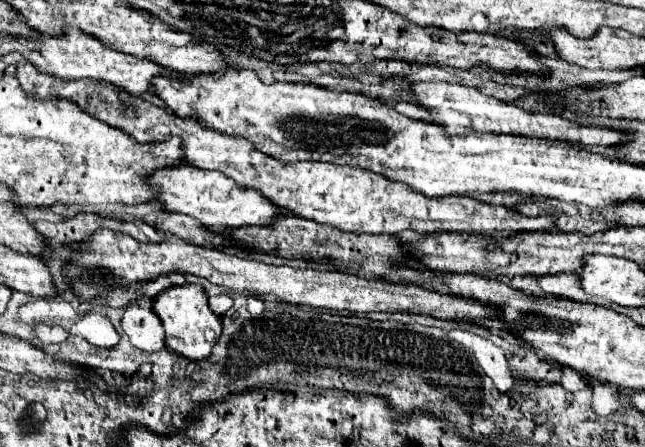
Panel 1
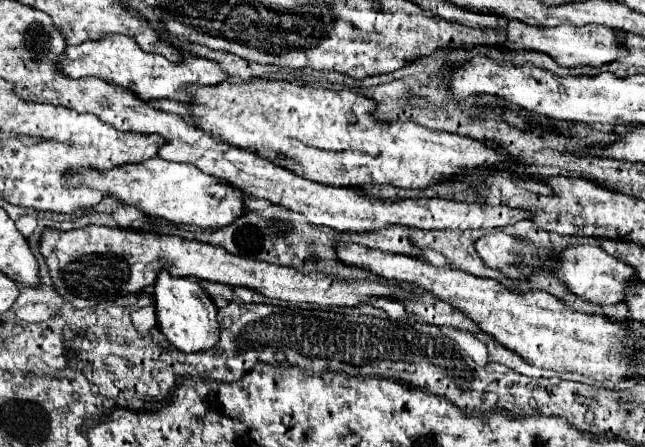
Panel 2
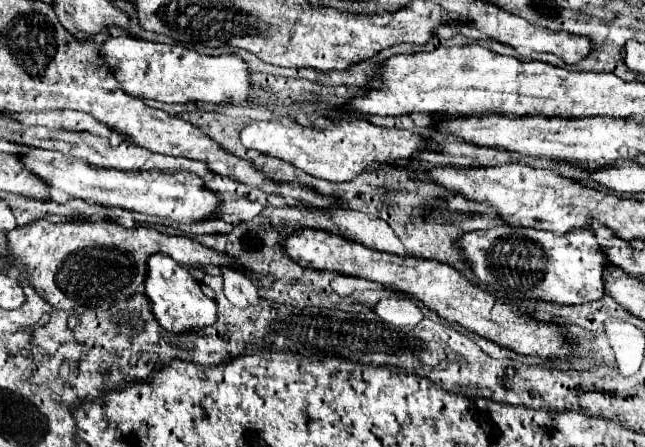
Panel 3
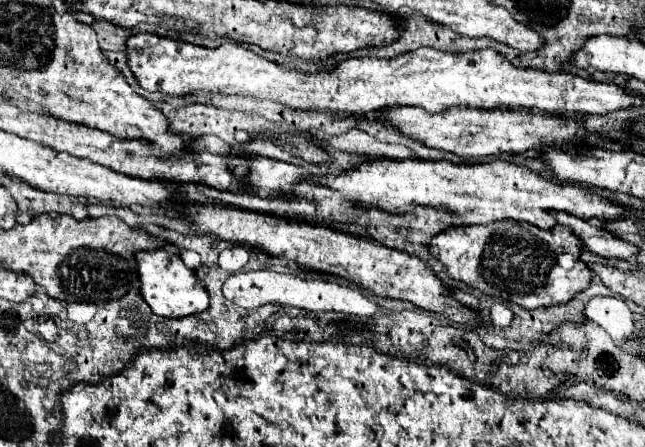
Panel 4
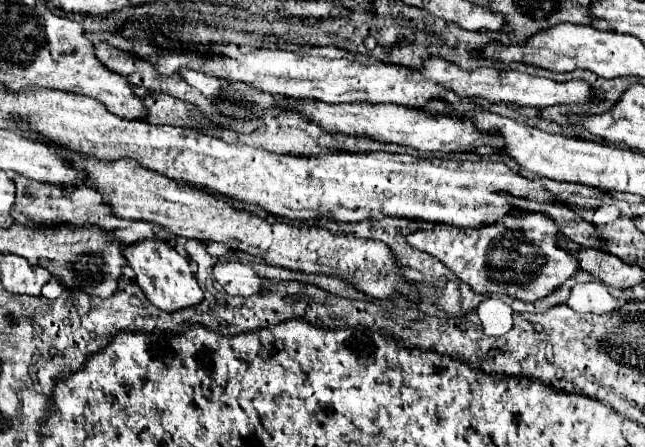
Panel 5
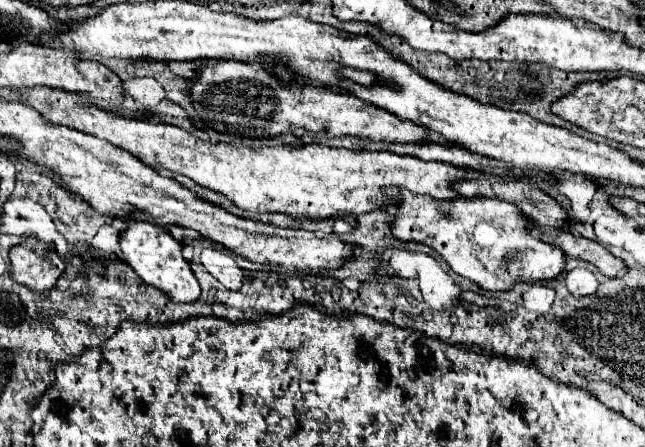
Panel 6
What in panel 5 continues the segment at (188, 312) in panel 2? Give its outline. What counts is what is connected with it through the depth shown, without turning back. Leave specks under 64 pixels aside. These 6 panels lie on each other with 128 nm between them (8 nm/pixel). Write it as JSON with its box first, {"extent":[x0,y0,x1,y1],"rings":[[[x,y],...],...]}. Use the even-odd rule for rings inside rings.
{"extent":[124,238,204,312],"rings":[[[148,238],[136,244],[130,244],[124,248],[124,258],[128,260],[128,264],[132,266],[134,274],[136,274],[136,282],[140,284],[140,288],[144,290],[146,298],[158,306],[160,310],[166,312],[176,312],[180,308],[188,308],[188,306],[196,306],[204,300],[204,292],[200,290],[188,258],[180,256],[166,240],[160,238]]]}

